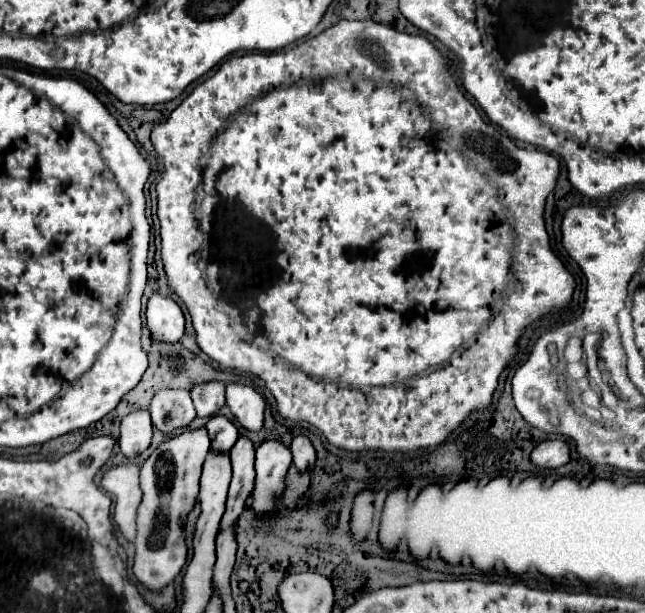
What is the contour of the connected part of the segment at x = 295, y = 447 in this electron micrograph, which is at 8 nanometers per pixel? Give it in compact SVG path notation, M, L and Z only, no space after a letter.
M295 435L293 443L291 443L291 453L293 453L293 465L299 471L305 471L305 469L313 467L313 463L315 463L315 449L313 449L309 437Z

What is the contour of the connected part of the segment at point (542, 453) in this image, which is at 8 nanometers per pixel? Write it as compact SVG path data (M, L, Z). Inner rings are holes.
M563 439L543 441L533 449L531 461L537 467L545 467L545 469L555 469L555 467L561 467L561 465L567 465L571 461L569 443L565 443Z

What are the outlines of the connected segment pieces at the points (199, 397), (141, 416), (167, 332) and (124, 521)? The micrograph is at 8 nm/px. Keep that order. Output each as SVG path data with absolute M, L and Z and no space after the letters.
M207 381L191 387L191 399L197 409L197 417L211 417L225 405L225 383Z
M137 409L123 417L119 447L125 457L135 457L151 445L151 419L147 409Z
M153 289L147 301L145 317L147 317L147 327L155 339L165 343L175 343L181 339L185 325L183 311L171 297L161 295L159 289Z
M121 463L113 465L101 479L101 487L115 495L115 525L121 537L127 543L135 541L135 519L137 507L141 503L141 487L139 487L139 471L137 463Z

